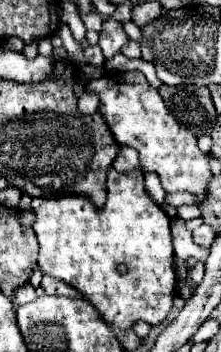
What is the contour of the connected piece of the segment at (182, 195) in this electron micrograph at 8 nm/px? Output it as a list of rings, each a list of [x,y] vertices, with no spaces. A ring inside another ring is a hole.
[[[178,192],[173,194],[166,194],[165,202],[174,206],[179,207],[185,204],[194,204],[195,201],[191,194],[188,192]]]

